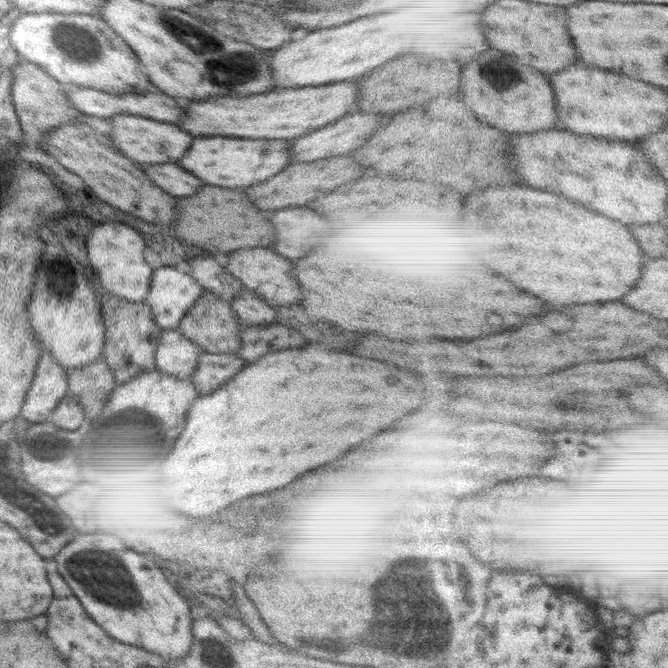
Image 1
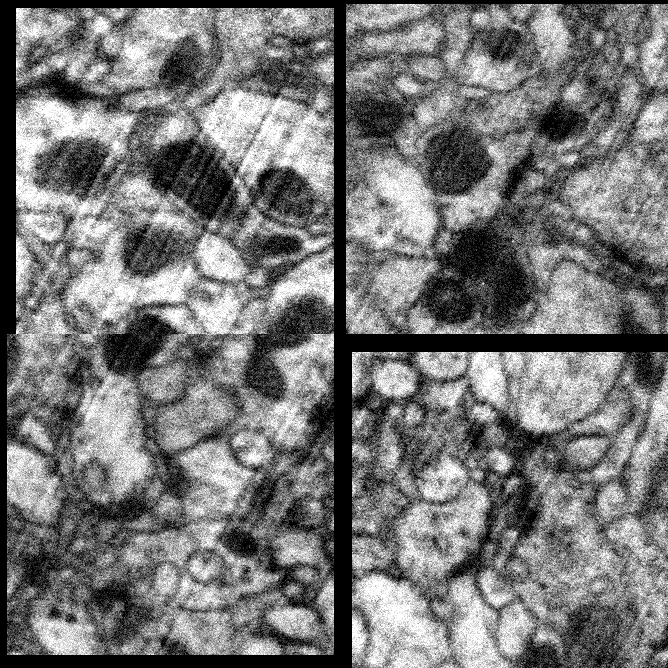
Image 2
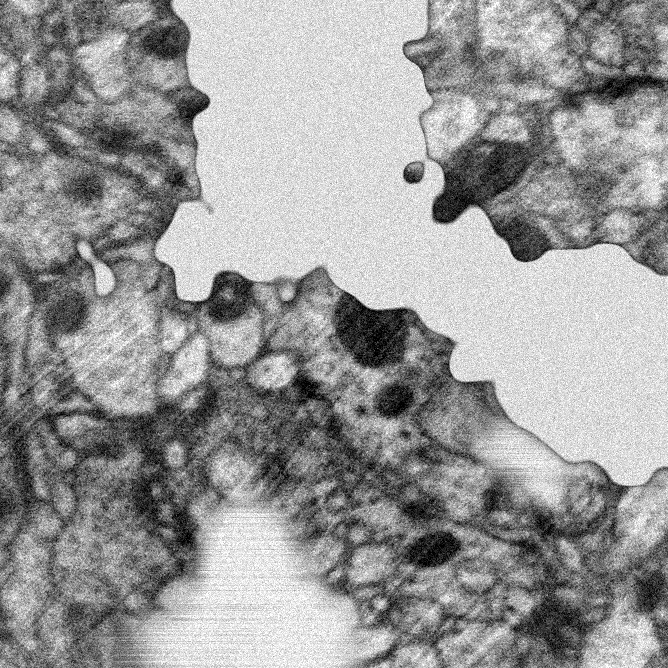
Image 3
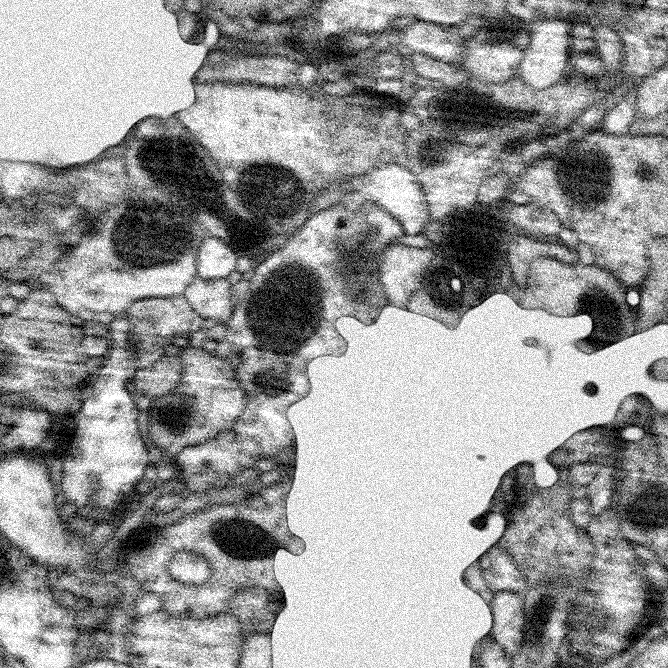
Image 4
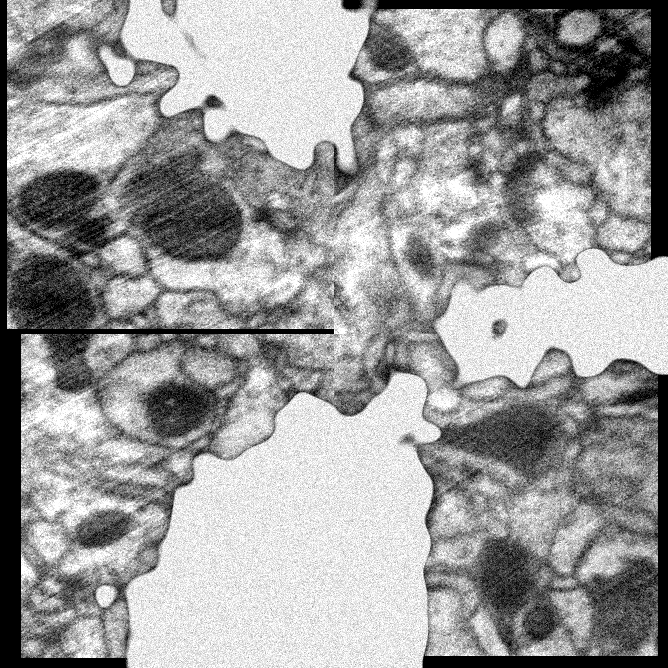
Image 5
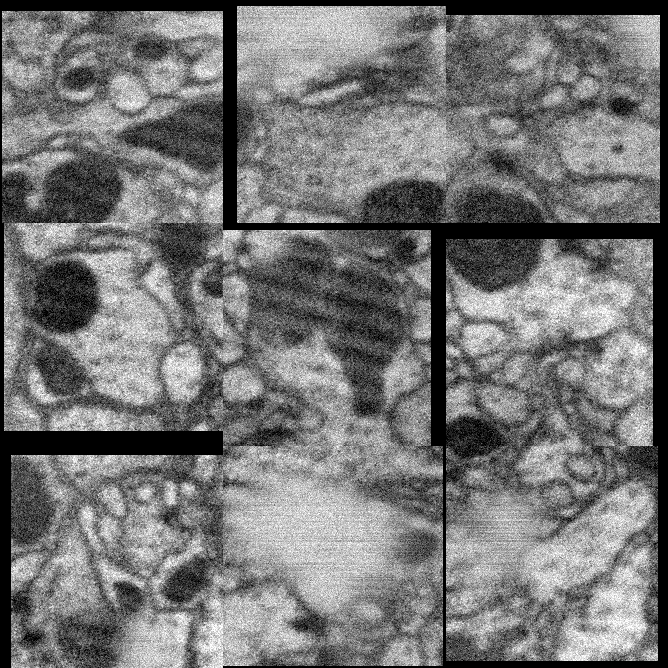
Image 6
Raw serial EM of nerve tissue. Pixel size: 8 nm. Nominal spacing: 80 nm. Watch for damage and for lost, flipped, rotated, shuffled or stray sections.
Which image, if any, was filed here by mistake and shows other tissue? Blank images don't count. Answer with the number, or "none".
1

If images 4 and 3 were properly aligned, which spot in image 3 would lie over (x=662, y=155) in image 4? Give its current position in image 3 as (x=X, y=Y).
(x=0, y=169)

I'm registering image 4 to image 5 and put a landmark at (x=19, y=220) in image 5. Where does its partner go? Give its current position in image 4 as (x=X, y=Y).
(x=311, y=217)

